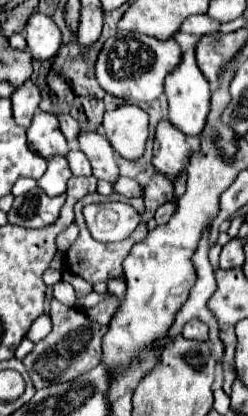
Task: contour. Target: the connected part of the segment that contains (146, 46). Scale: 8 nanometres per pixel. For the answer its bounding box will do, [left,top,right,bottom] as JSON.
[95,33,181,101]

